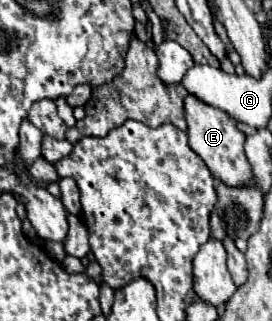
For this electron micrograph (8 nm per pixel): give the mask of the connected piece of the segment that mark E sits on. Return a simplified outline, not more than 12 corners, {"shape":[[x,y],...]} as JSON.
{"shape":[[184,98],[190,148],[212,178],[254,182],[236,120]]}

